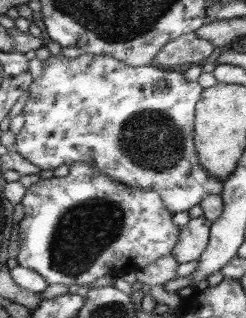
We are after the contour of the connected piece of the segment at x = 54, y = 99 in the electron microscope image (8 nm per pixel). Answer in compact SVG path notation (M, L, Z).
M85 54L80 57L64 57L61 55L50 55L44 63L44 73L32 83L30 97L22 109L24 116L24 127L16 135L16 151L30 163L37 165L40 169L54 170L60 165L71 166L76 162L86 162L95 165L100 171L103 171L110 179L118 183L124 183L128 187L138 187L146 191L156 191L162 201L166 204L168 211L173 214L180 211L189 211L194 206L198 206L208 195L218 194L221 196L223 191L223 181L216 179L209 174L200 163L199 154L195 146L195 111L200 99L203 97L204 89L196 81L188 81L184 78L184 72L167 71L154 65L144 65L140 67L130 67L120 60L116 60L106 55Z

